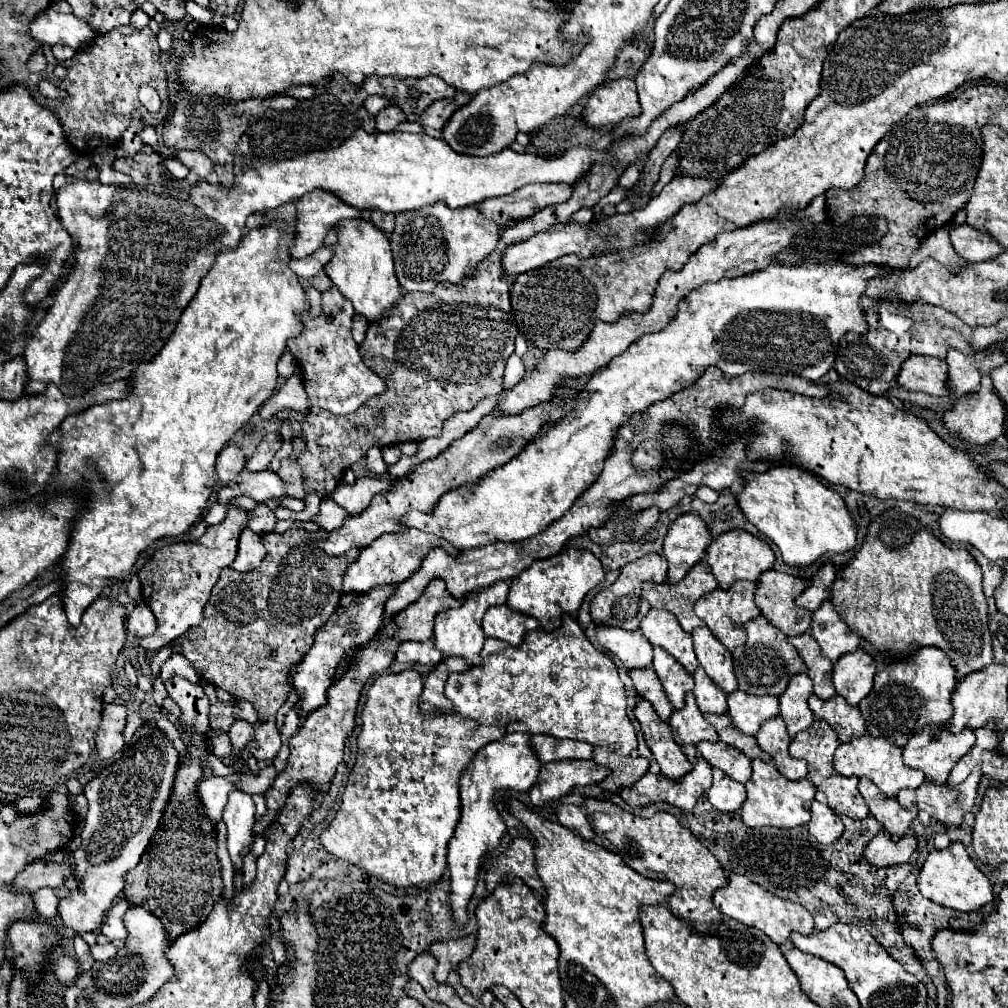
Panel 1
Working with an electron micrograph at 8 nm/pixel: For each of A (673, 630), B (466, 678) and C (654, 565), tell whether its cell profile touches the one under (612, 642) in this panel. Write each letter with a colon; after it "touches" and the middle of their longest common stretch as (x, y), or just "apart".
A: touches (645, 637)
B: touches (603, 649)
C: touches (618, 626)

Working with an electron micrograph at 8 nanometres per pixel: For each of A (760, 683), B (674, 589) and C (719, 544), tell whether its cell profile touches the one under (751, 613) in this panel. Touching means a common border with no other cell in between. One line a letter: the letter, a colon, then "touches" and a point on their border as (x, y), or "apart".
A: touches (746, 632)
B: touches (697, 601)
C: touches (735, 581)

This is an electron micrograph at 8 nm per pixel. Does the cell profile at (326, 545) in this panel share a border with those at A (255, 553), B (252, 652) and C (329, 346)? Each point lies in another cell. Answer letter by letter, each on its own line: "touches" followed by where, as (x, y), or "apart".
A: apart
B: touches (330, 554)
C: apart

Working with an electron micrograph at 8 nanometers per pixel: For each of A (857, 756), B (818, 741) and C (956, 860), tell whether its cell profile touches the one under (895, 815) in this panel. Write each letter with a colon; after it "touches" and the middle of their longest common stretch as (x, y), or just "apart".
A: touches (877, 786)
B: touches (862, 796)
C: apart

